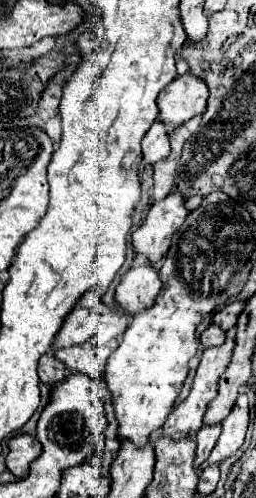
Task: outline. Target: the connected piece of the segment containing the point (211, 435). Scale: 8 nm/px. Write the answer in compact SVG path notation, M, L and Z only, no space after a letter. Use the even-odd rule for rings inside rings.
M219 423L217 425L203 425L197 435L195 435L195 441L197 441L197 451L195 451L195 461L193 461L193 469L199 471L201 469L201 463L207 461L211 449L215 447L215 441L219 437Z

